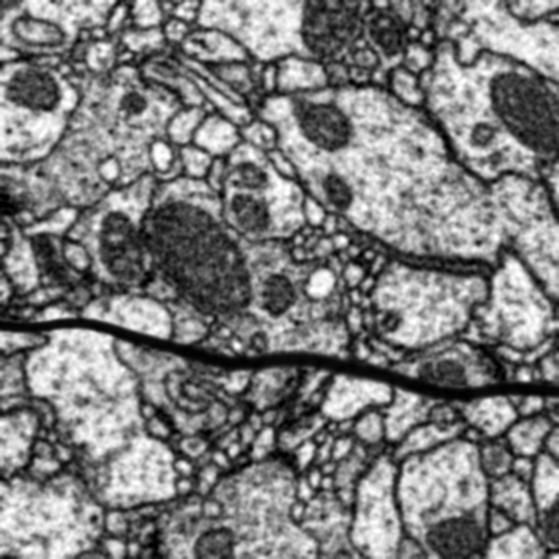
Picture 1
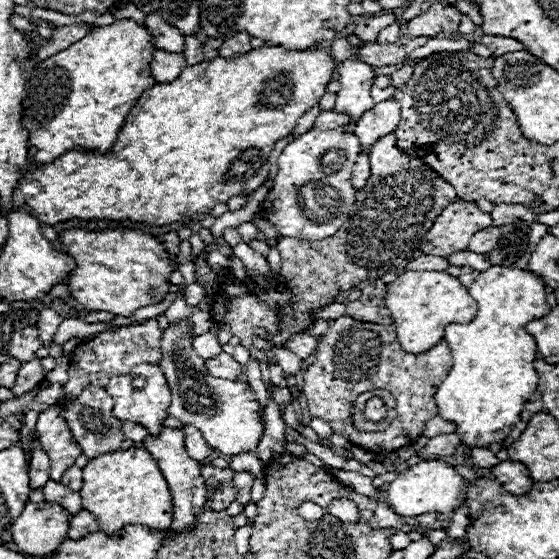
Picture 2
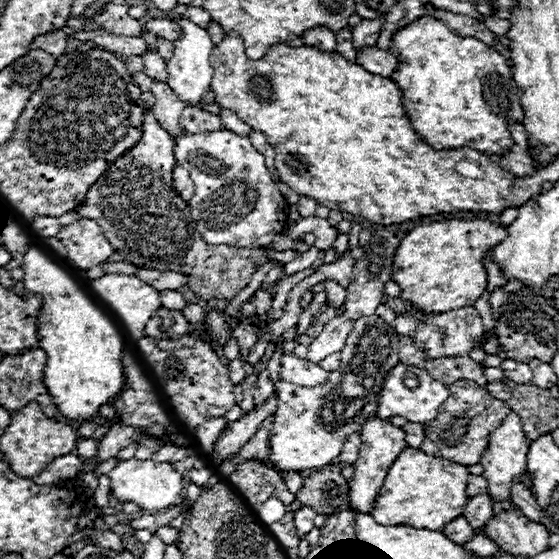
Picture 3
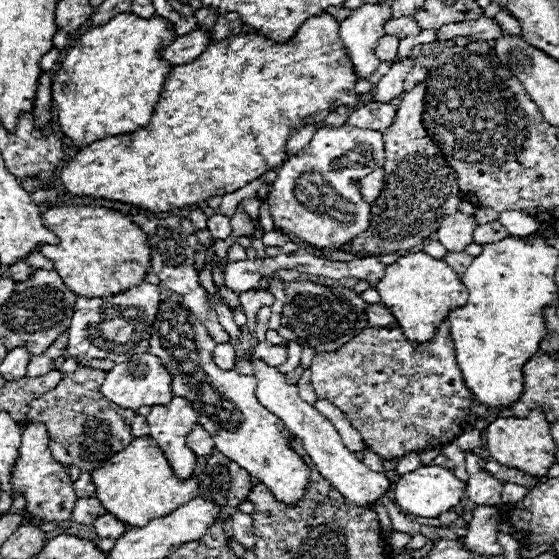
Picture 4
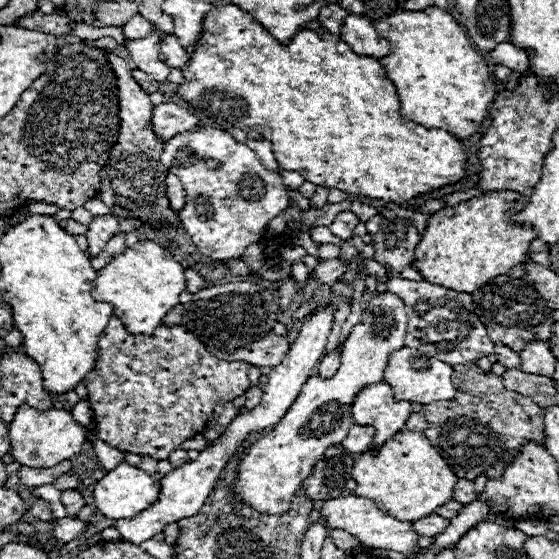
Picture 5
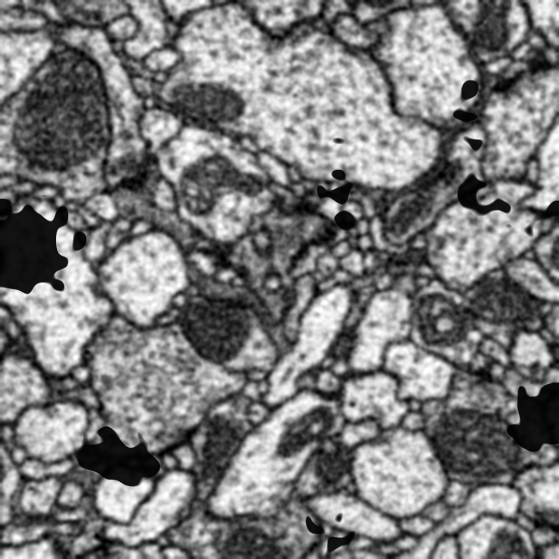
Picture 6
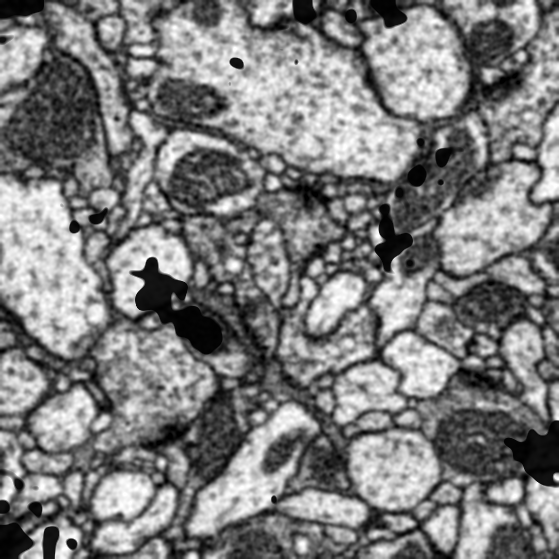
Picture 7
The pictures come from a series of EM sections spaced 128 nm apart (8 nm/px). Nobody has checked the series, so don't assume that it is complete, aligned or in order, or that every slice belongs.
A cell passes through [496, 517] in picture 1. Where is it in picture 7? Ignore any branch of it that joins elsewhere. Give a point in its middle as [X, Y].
[401, 524]

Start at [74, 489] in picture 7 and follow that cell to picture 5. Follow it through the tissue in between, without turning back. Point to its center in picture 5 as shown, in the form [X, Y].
[74, 502]

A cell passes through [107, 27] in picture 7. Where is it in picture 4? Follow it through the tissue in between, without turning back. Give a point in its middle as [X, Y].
[402, 28]

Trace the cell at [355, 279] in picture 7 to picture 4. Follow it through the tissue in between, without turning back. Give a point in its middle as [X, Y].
[349, 476]

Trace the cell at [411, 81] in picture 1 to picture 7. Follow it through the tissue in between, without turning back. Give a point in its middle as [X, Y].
[336, 25]

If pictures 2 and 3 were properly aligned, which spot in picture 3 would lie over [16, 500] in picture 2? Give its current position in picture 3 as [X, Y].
[538, 503]

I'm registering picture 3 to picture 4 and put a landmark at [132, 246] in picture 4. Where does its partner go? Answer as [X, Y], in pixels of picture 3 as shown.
[419, 251]

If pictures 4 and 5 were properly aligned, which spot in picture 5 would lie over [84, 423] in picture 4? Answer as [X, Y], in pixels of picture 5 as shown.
[474, 423]

